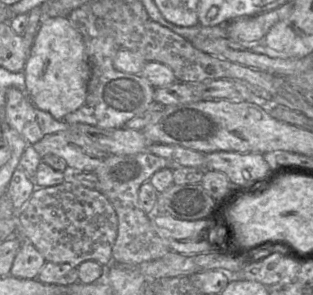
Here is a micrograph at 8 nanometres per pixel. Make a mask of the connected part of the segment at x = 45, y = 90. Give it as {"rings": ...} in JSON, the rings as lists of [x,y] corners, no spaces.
{"rings":[[[68,17],[43,19],[23,72],[28,98],[38,109],[48,112],[56,120],[63,120],[83,105],[90,79],[90,65],[82,35]]]}

